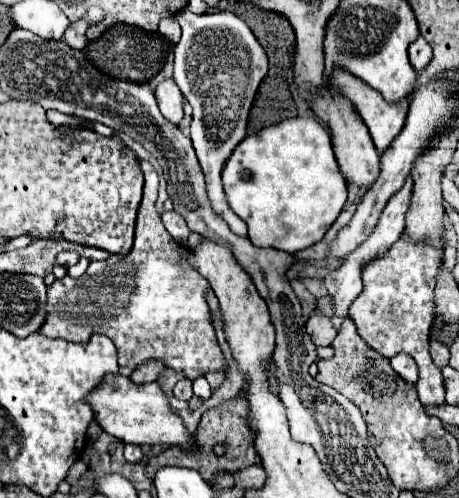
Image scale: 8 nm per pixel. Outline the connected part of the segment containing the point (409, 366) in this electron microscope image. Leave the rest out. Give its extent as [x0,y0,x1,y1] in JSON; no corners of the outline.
[390,355,418,385]

